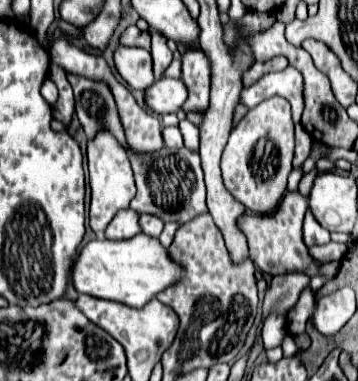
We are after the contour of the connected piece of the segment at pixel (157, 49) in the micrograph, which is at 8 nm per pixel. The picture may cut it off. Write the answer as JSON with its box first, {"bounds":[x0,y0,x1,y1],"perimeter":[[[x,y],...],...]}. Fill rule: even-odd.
{"bounds":[151,30,173,80],"perimeter":[[[151,30],[151,56],[153,56],[155,78],[159,80],[161,72],[165,70],[165,66],[169,66],[173,54],[171,54],[171,50],[167,46],[167,38],[157,30]]]}

